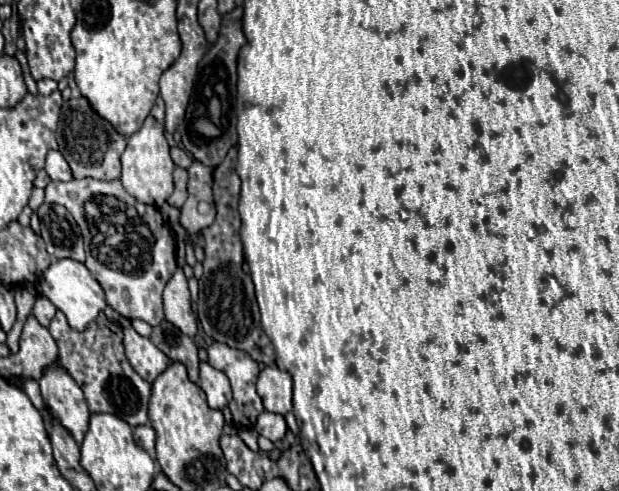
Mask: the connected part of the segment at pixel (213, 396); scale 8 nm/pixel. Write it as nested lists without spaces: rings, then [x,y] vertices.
[[[207,362],[201,364],[201,376],[197,386],[207,394],[207,404],[213,410],[223,410],[231,402],[231,386],[223,372],[211,368]]]

